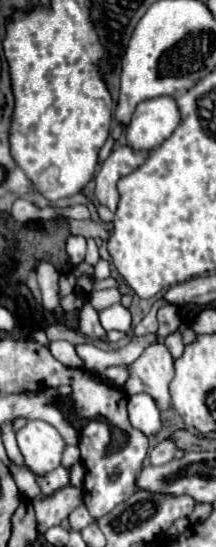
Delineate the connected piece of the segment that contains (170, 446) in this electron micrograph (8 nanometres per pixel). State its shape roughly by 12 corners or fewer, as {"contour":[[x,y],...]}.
{"contour":[[171,440],[159,442],[149,462],[153,466],[167,464],[173,460],[175,444]]}

